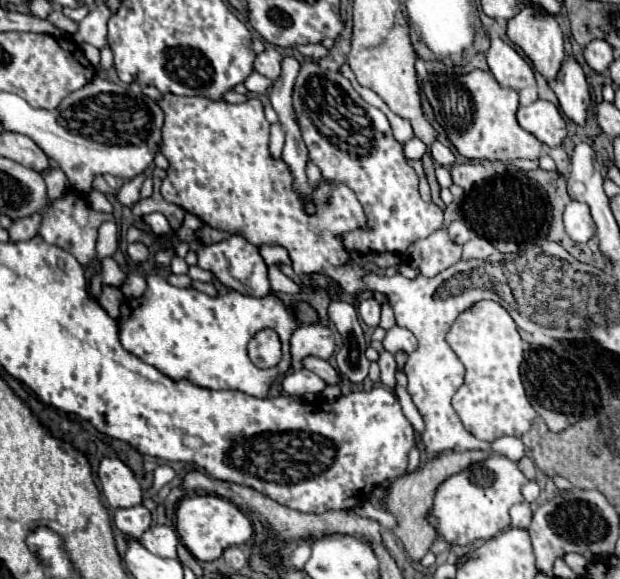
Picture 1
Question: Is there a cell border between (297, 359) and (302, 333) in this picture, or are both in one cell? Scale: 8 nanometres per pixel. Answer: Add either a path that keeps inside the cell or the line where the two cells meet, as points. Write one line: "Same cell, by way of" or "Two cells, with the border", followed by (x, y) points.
Same cell, by way of (297, 347)

